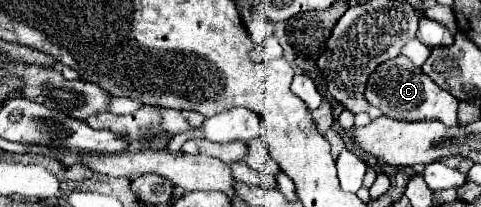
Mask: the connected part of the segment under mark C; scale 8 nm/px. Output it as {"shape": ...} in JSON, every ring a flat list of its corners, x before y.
{"shape":[[398,55,394,59,388,59,386,63,380,63,376,71,370,75,366,89,364,89,364,99,382,109,382,113,390,119,398,121,418,121,418,119,442,119,446,125,458,123,456,119,456,109,458,109,458,99,440,89,420,67,416,67,410,59,404,55]]}

